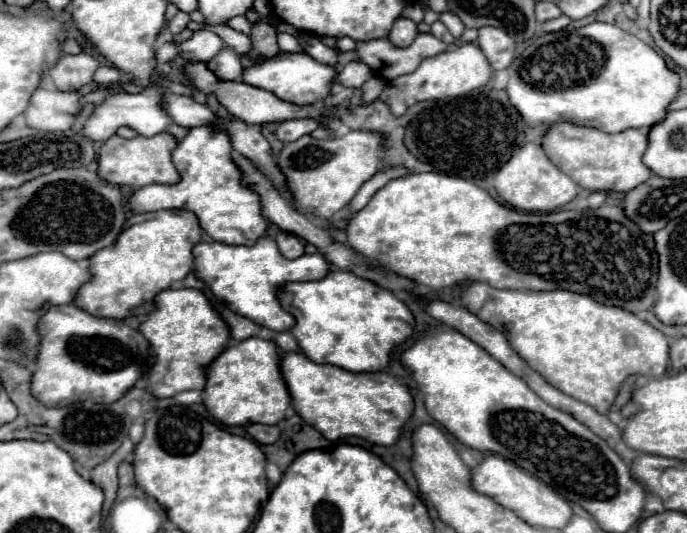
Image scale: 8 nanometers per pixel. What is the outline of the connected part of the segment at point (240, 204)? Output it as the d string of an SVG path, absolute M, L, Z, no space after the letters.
M200 126L190 128L190 134L172 152L172 162L180 172L180 182L176 186L150 184L138 188L126 202L126 210L136 212L156 212L164 208L182 208L198 216L202 230L222 244L244 244L254 246L268 230L270 222L262 214L260 194L254 186L242 182L240 168L232 158L232 142L220 126Z

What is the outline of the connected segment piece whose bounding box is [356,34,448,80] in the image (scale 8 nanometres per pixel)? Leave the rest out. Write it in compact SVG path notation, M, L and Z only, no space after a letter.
M418 34L416 40L406 48L392 46L388 38L358 42L356 54L358 60L370 66L378 76L382 76L384 80L394 80L402 74L414 72L424 58L436 56L446 48L448 46L432 34Z

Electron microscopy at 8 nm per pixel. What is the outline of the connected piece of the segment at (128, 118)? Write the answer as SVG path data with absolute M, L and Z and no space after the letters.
M148 84L142 94L126 94L126 92L110 94L102 104L94 106L94 110L90 112L90 116L86 118L86 122L82 126L82 134L86 138L92 138L94 142L106 142L108 138L112 138L116 134L116 130L120 126L128 126L142 136L154 136L158 132L164 132L170 126L170 118L162 110L160 100L162 100L162 88L158 88L154 84Z

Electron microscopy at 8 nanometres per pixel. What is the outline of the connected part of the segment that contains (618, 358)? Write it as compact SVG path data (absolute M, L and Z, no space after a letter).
M472 282L466 286L462 294L462 304L474 312L480 320L496 326L510 342L510 346L524 358L532 370L536 370L546 382L564 394L592 406L600 414L608 414L612 404L620 392L622 382L632 374L642 374L648 378L660 378L666 374L670 366L668 356L668 340L666 336L642 322L638 316L614 308L598 304L594 298L568 292L568 290L552 290L552 292L522 292L522 290L498 290L484 282Z

